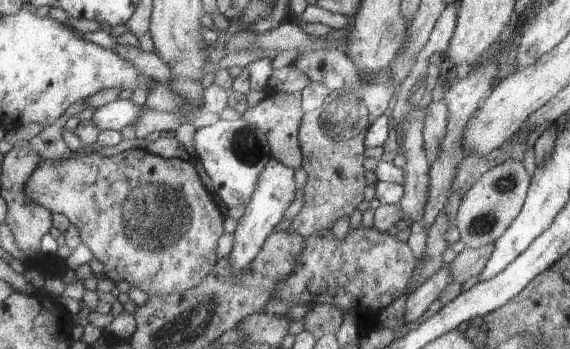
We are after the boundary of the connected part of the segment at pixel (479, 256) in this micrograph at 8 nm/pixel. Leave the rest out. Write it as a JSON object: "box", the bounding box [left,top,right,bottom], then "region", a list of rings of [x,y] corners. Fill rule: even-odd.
{"box":[447,243,493,282],"region":[[[493,243],[476,249],[467,246],[463,247],[463,250],[457,253],[453,261],[447,263],[452,270],[454,280],[465,282],[471,276],[481,273],[485,265],[490,261],[493,249]]]}

